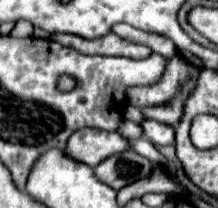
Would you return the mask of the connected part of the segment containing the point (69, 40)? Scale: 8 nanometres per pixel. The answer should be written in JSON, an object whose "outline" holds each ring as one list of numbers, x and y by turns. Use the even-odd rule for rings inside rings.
{"outline":[[52,34,52,40,60,42,62,46,70,46,82,54,100,54,100,56,126,56,126,58,148,58,152,54,152,50,144,44,136,44,136,42,128,42,116,34,106,34,104,38,96,38,96,40,84,40,76,34]]}

